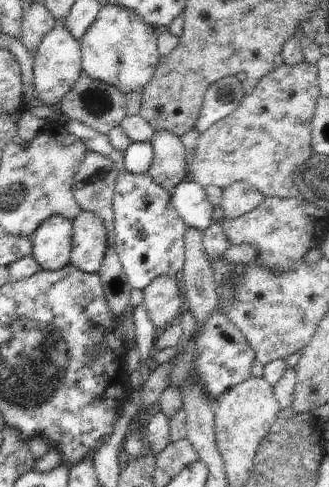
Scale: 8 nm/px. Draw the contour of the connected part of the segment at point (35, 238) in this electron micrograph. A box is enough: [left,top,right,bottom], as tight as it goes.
[29,215,73,271]

